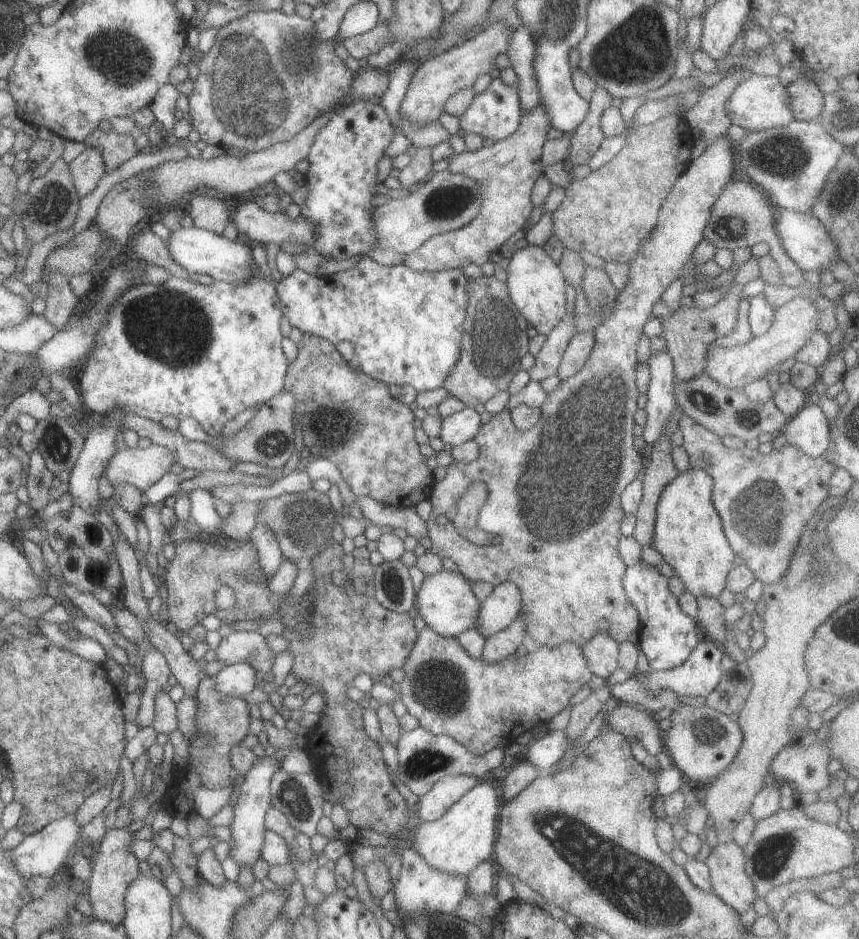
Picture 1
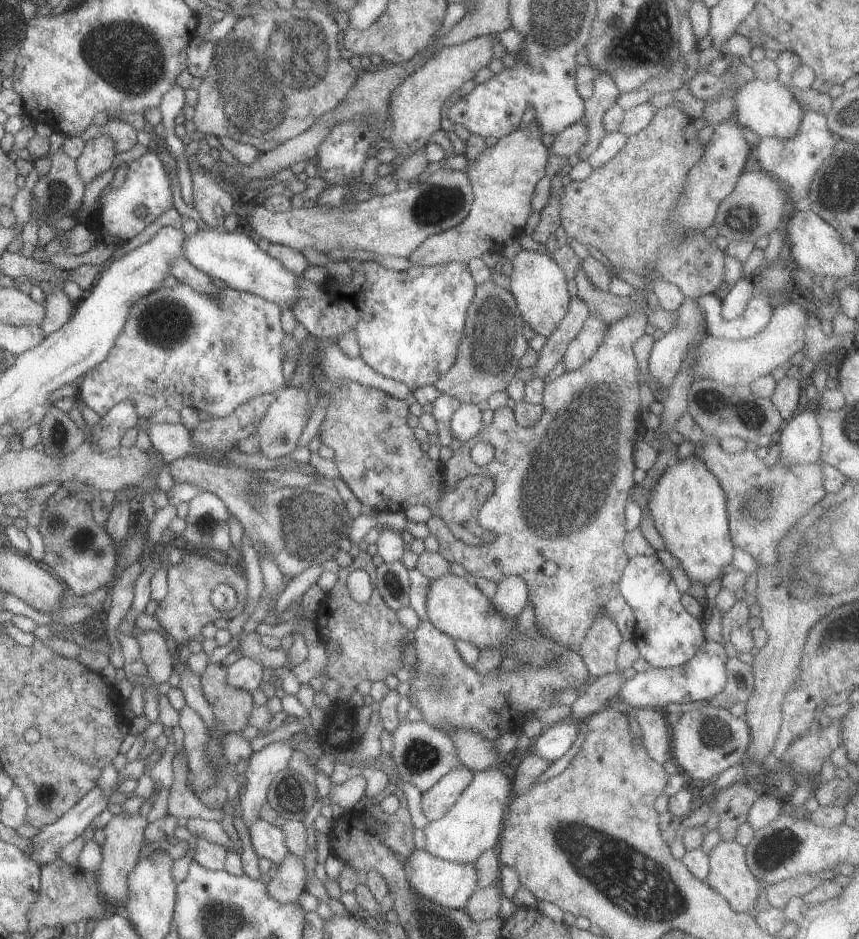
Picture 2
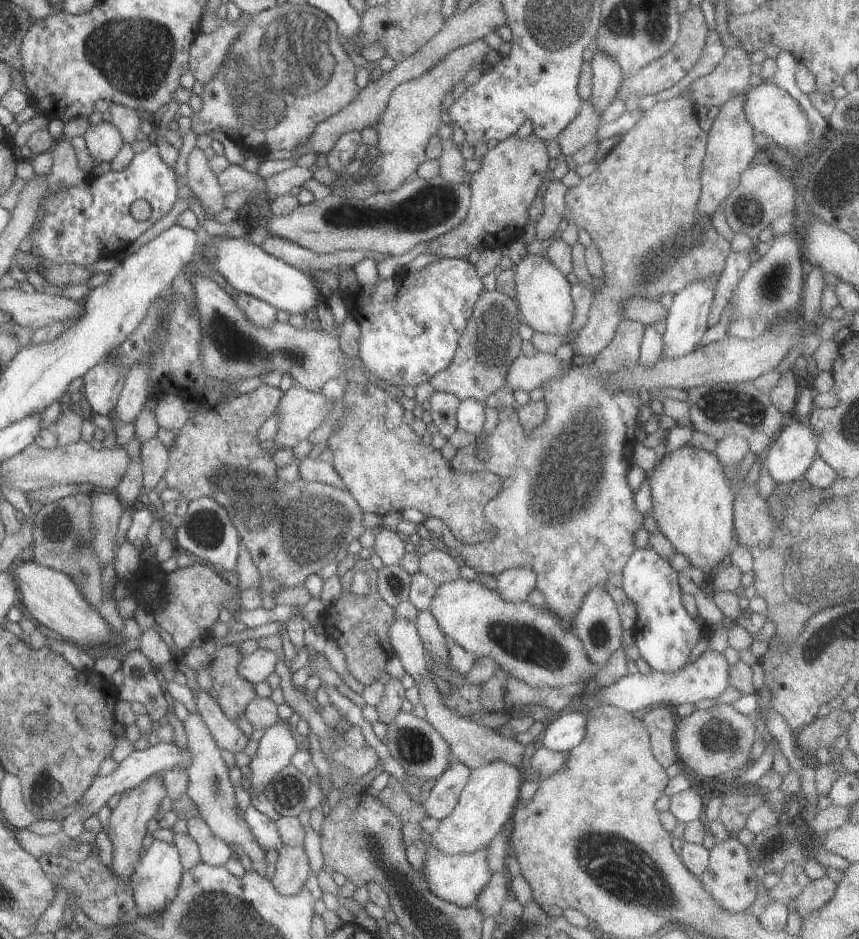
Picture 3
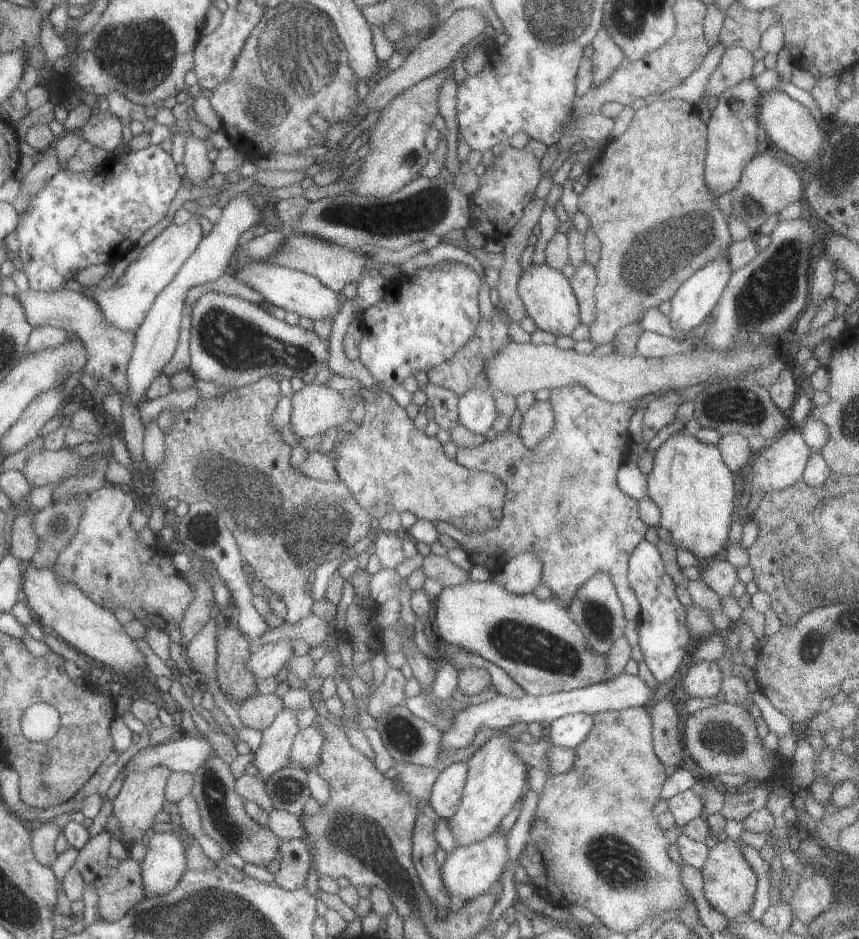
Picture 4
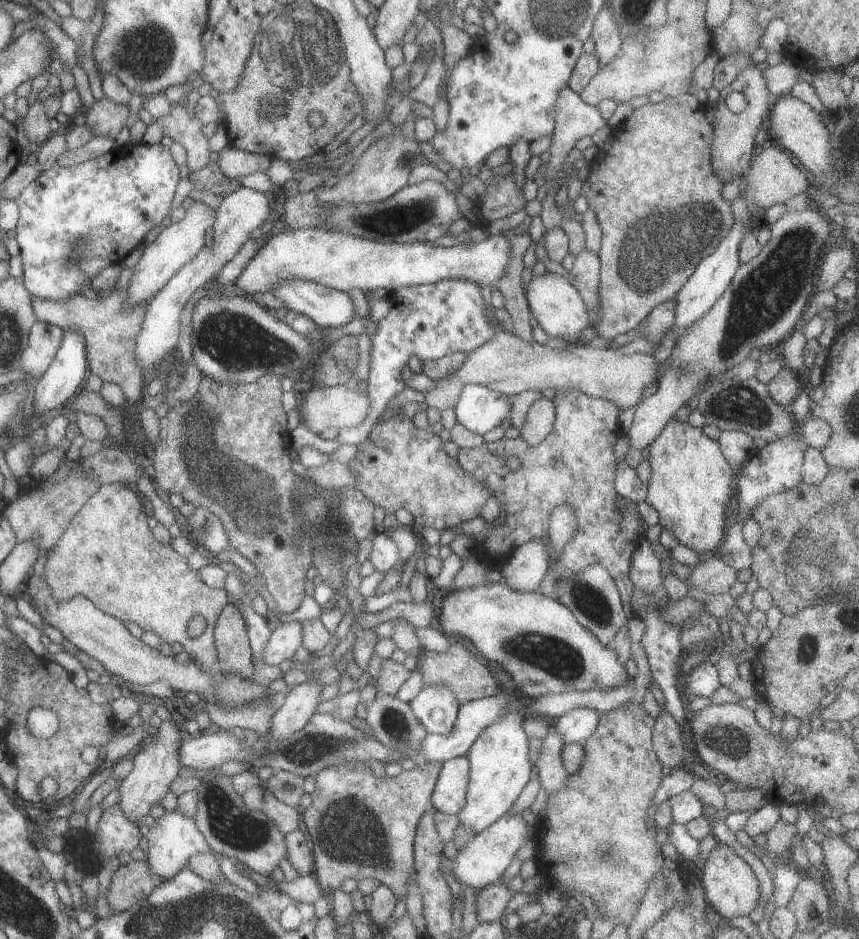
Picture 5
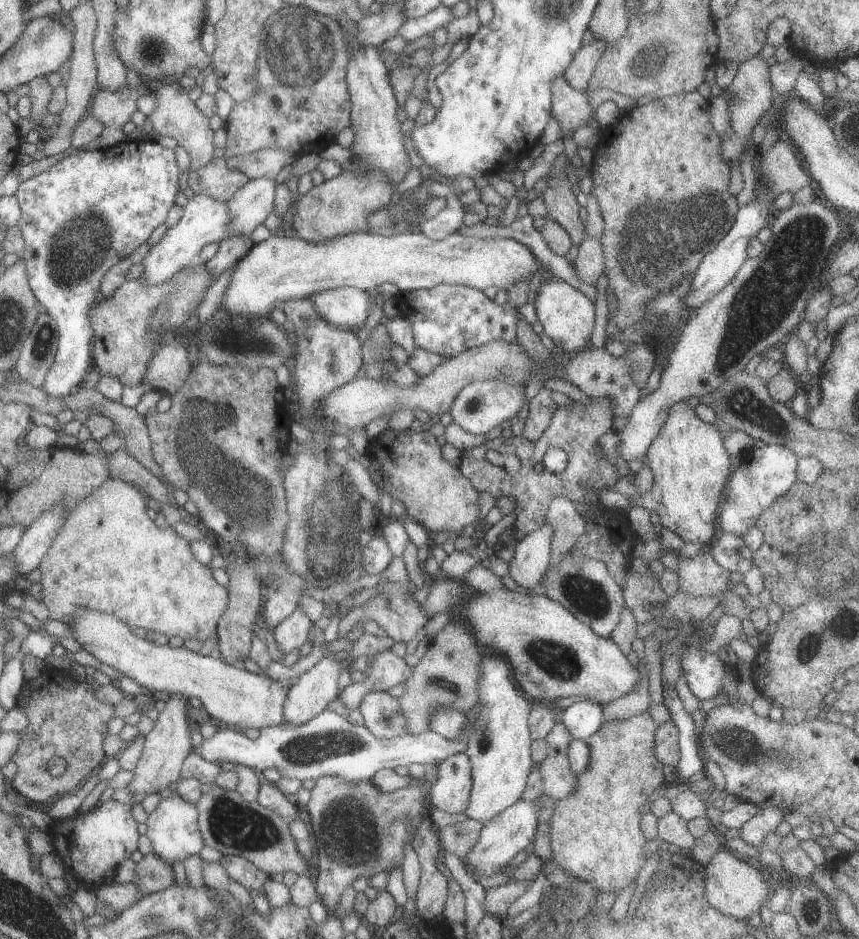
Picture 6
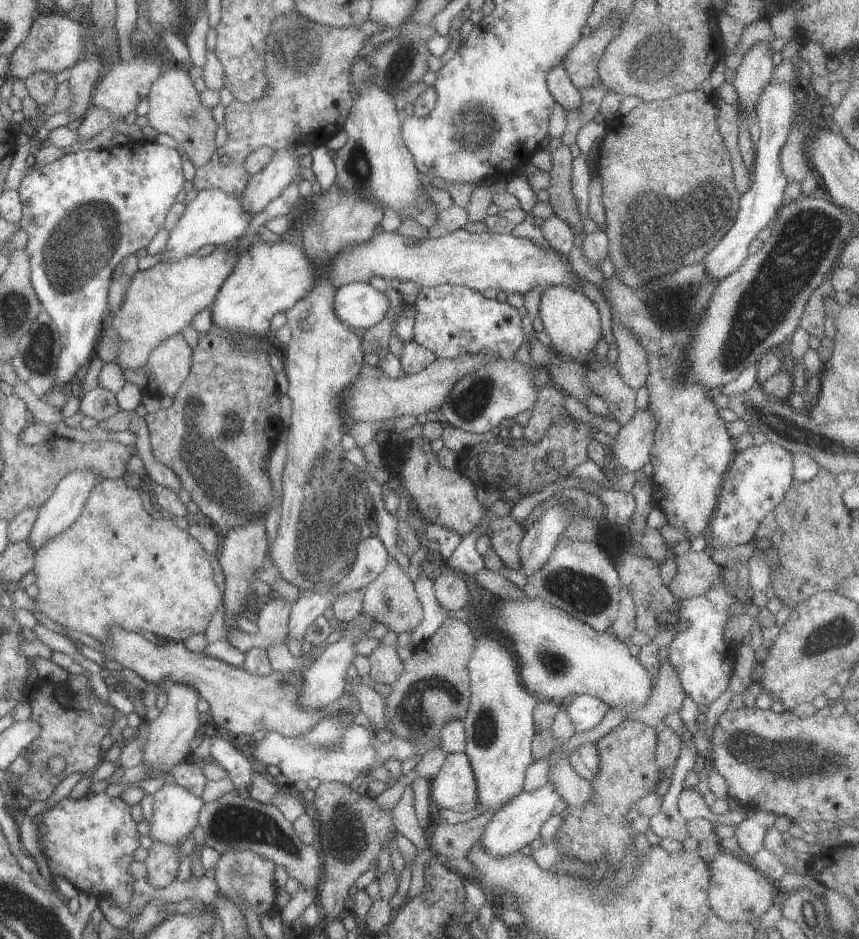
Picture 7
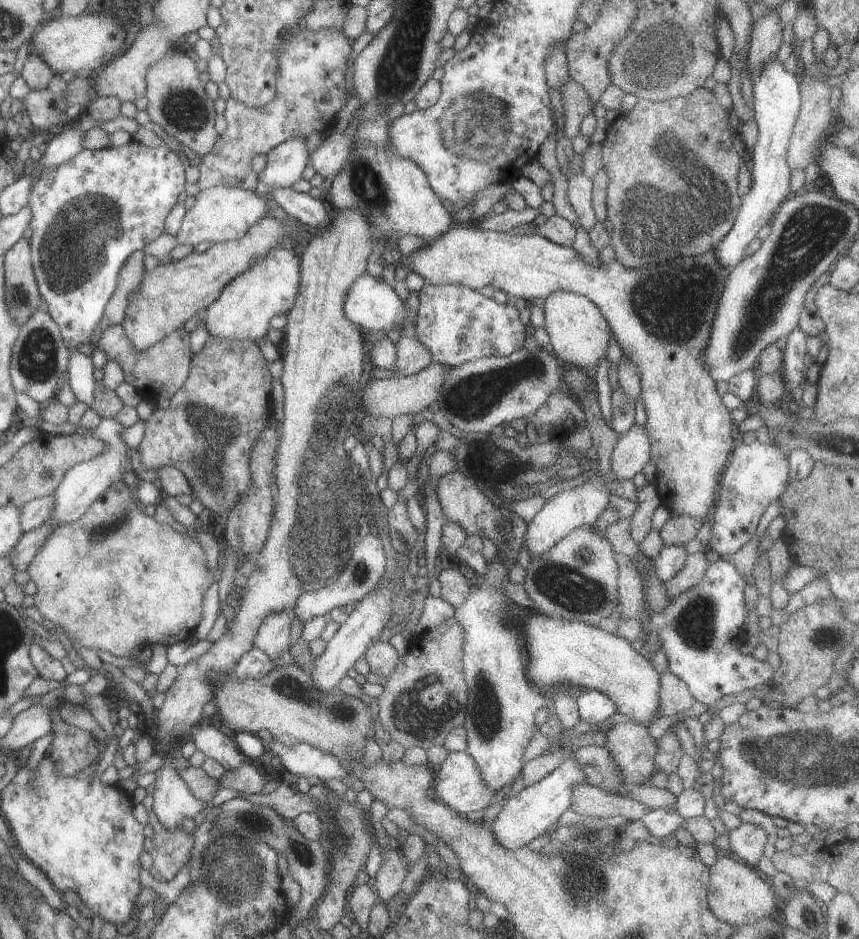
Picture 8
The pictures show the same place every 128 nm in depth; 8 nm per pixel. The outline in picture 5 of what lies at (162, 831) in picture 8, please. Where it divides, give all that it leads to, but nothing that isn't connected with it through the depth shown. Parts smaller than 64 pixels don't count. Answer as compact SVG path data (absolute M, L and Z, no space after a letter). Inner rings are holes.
M146 861L119 864L111 876L105 900L111 912L127 910L134 902L145 898L163 879L149 872Z

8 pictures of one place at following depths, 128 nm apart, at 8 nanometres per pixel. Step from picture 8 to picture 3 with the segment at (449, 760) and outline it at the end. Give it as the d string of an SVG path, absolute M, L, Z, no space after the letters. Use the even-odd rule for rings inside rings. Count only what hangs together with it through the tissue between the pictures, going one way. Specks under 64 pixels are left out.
M451 762L448 767L433 781L420 802L427 817L440 821L455 806L459 793L467 779L470 768L464 764Z

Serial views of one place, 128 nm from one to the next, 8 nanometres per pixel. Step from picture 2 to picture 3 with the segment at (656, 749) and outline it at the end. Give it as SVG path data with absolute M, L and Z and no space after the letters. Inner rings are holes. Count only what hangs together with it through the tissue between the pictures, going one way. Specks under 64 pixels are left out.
M666 705L650 707L641 720L648 732L648 743L653 758L664 769L678 762L674 749L674 708Z

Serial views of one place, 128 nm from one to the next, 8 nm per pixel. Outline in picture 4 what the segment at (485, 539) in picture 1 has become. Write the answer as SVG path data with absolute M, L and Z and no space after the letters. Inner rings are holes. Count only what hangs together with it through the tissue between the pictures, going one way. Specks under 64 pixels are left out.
M361 387L354 390L354 396L354 401L361 400L363 403L363 419L353 432L344 434L342 441L334 441L334 469L338 480L347 487L355 502L370 517L378 519L385 513L395 511L400 514L405 511L411 512L418 519L432 523L443 521L456 526L463 533L475 534L483 533L497 524L497 513L502 507L506 489L497 477L491 473L466 469L447 458L435 436L428 437L413 427L405 409L399 407L389 393Z

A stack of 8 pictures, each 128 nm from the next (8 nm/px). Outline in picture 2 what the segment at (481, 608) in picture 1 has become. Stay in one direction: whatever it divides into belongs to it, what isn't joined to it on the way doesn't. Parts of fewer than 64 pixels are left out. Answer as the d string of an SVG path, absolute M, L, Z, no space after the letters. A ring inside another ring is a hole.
M509 575L496 583L495 594L489 600L497 614L514 619L528 602L527 595L522 578Z

